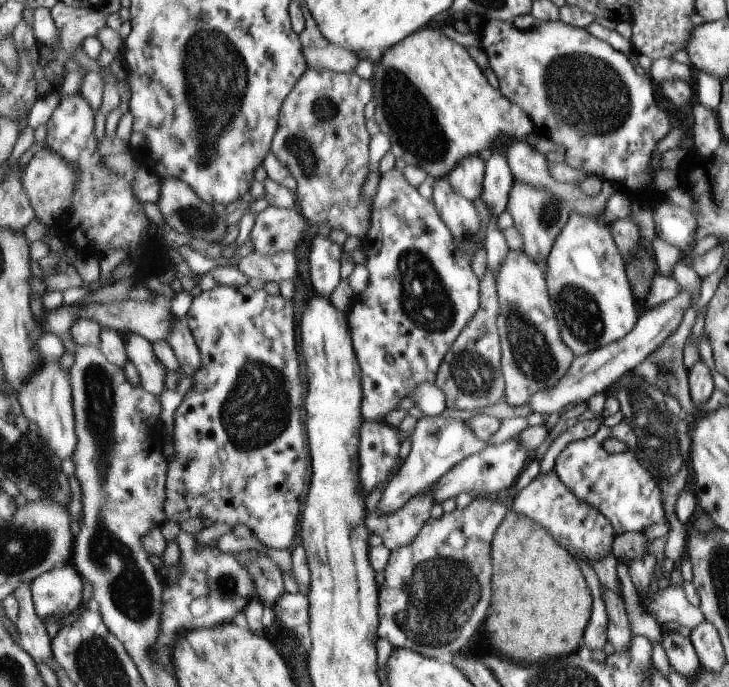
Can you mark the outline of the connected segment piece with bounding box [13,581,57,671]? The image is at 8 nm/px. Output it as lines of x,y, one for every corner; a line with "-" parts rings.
27,581
16,587
13,592
19,603
17,624
19,643
37,662
44,662
54,671
57,663
54,658
53,642
47,634
46,622
43,622
37,614
31,587
32,582

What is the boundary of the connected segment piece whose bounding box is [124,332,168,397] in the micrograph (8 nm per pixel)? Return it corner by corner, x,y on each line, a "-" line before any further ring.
127,332
125,346
130,361
134,364
143,388
160,397
167,390
167,371
165,365
155,354
152,342
137,332

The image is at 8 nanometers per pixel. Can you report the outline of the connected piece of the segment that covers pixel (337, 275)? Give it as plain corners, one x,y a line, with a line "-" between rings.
316,235
310,246
310,282
318,294
331,298
343,279
343,246
332,242
327,236

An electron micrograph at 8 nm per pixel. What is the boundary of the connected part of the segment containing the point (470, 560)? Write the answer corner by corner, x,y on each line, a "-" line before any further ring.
474,497
467,508
456,507
453,512
444,512
439,518
429,518
421,530
421,534
415,538
415,542
401,546
397,550
391,551
390,561
384,570
384,583
380,589
380,609
379,616
379,636
387,638
393,648
409,648
415,650
423,656
439,659
440,661
452,660
457,652
471,640
471,636
477,632
477,628
487,620
489,608
491,608
491,576
493,576
492,545
495,534
498,533
499,526
510,512
511,507
505,504
503,497

